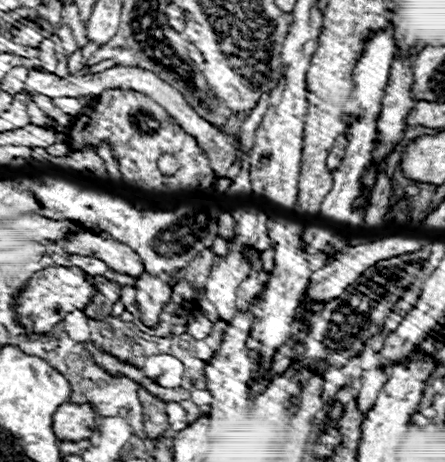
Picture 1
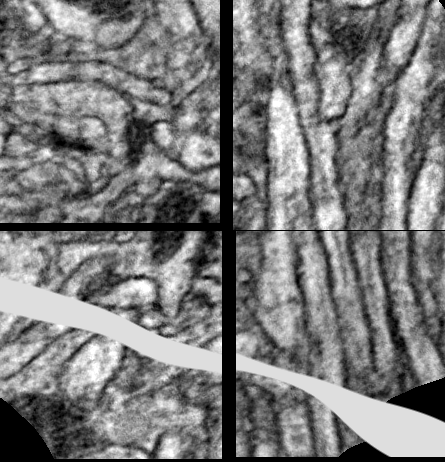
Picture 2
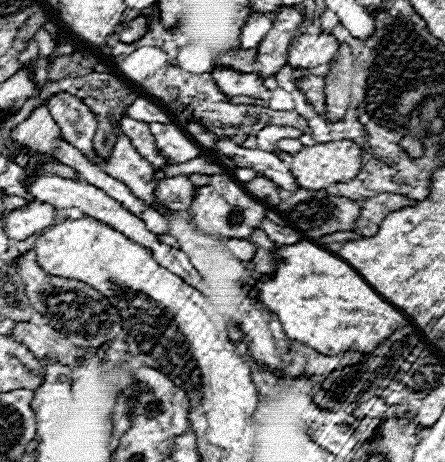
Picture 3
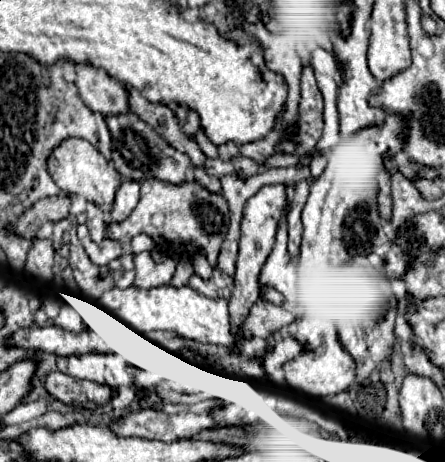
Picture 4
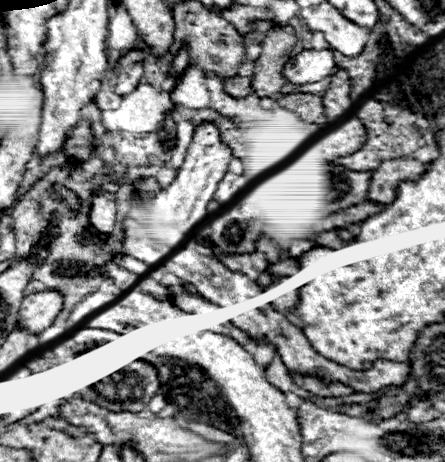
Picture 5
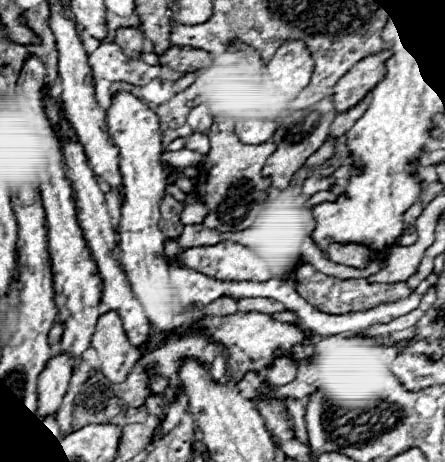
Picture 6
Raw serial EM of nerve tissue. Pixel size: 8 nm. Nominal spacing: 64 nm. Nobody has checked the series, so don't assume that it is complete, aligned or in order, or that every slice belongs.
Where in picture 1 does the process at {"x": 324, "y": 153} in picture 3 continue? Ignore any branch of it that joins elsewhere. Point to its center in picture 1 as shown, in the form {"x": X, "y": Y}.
{"x": 50, "y": 294}

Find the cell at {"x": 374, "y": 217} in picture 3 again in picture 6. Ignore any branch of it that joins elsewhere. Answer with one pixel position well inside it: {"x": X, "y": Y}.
{"x": 360, "y": 79}

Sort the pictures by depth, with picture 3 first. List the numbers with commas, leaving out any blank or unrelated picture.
3, 5, 4, 6, 2, 1

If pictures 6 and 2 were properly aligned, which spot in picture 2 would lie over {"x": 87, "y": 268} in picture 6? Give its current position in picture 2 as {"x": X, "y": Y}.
{"x": 345, "y": 165}

